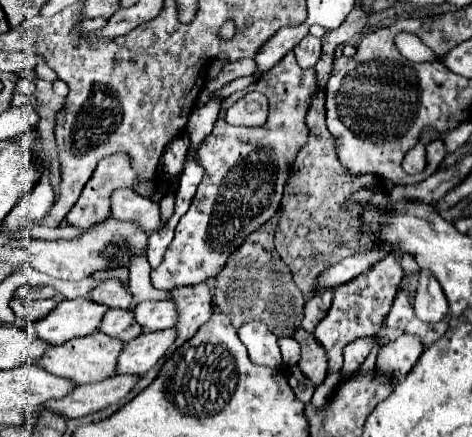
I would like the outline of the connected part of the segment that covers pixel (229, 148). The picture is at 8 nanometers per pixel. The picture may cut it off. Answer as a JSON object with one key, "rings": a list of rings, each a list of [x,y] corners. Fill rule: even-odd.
{"rings":[[[288,52],[262,80],[250,84],[248,90],[258,90],[268,98],[268,122],[262,128],[230,126],[224,122],[224,110],[228,110],[242,92],[222,100],[214,130],[196,152],[198,164],[204,168],[204,178],[198,184],[190,210],[176,226],[174,242],[170,242],[162,264],[152,270],[154,288],[174,290],[218,276],[232,252],[280,210],[284,186],[290,180],[290,164],[310,136],[306,112],[310,110],[310,100],[318,94],[316,72],[314,68],[298,68],[294,52]]]}

